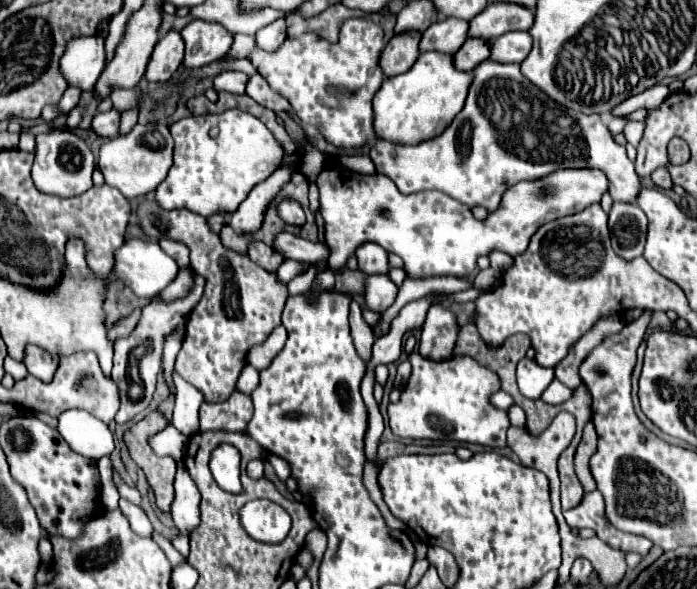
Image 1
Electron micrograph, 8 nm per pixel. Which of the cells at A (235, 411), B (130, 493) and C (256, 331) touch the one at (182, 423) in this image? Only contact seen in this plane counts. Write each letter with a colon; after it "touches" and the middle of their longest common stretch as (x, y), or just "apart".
A: touches (198, 416)
B: apart
C: touches (190, 383)

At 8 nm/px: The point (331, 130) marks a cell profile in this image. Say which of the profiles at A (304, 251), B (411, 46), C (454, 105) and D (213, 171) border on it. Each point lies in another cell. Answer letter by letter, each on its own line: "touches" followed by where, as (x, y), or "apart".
A: apart
B: touches (379, 62)
C: touches (373, 109)
D: apart

